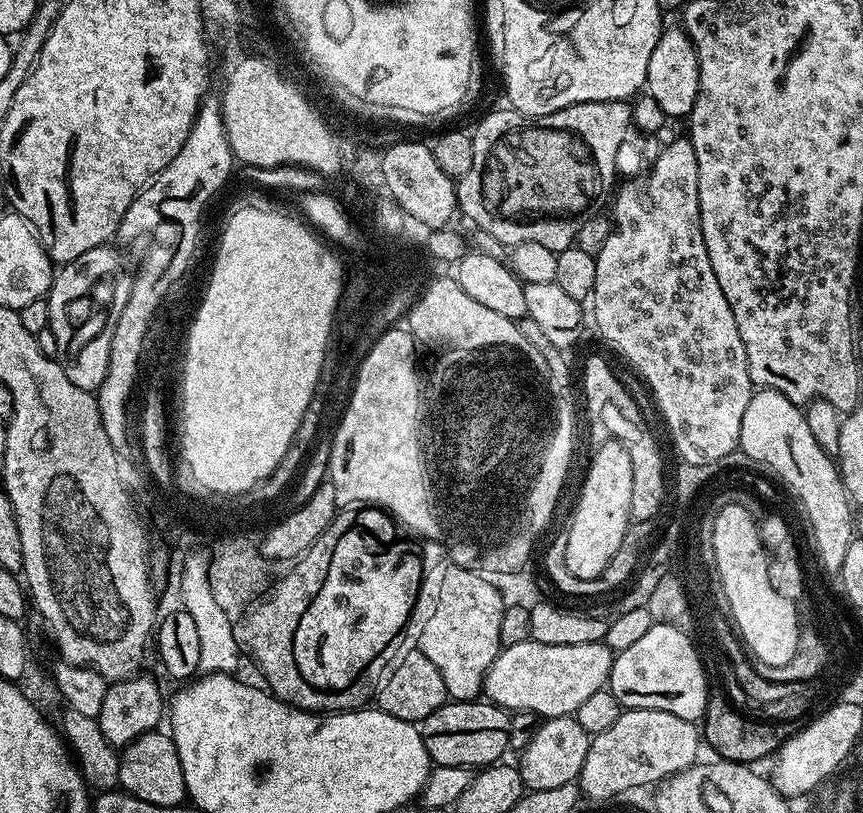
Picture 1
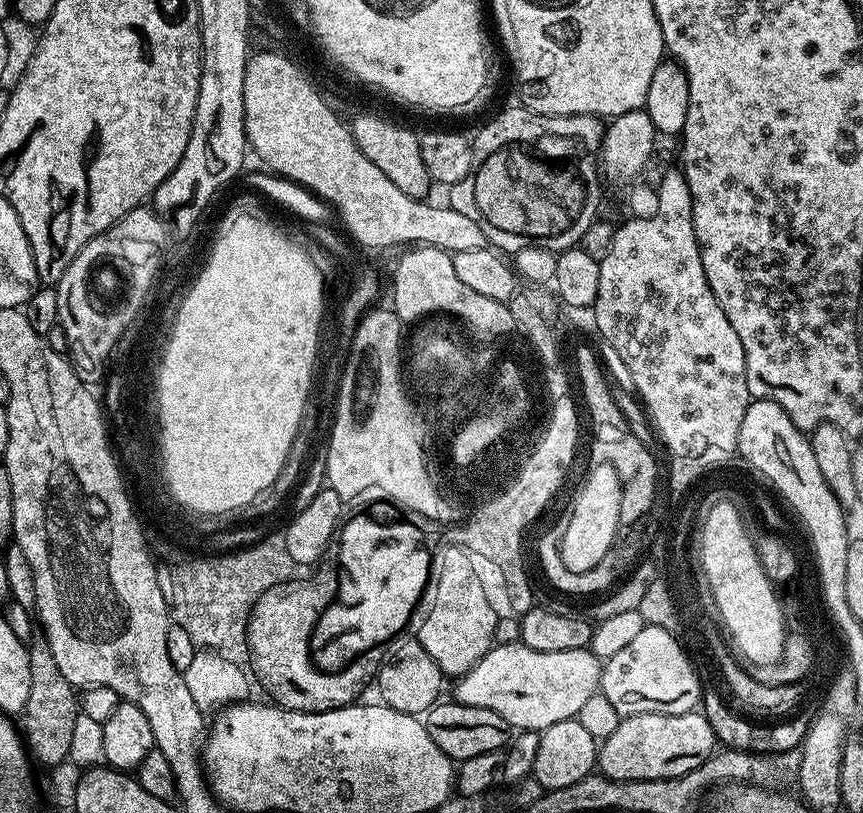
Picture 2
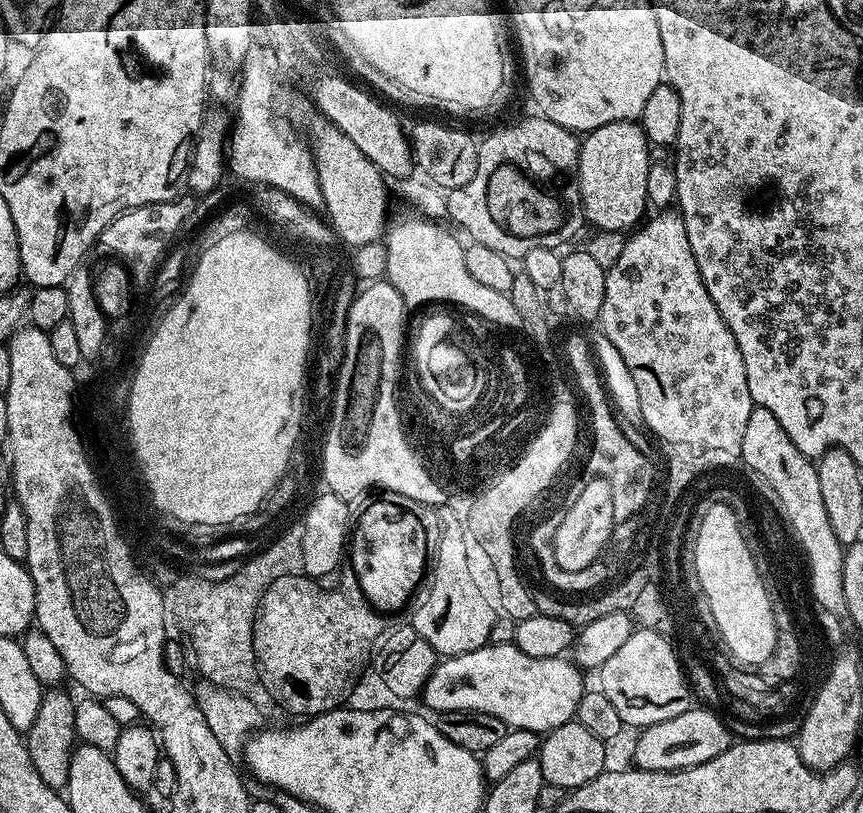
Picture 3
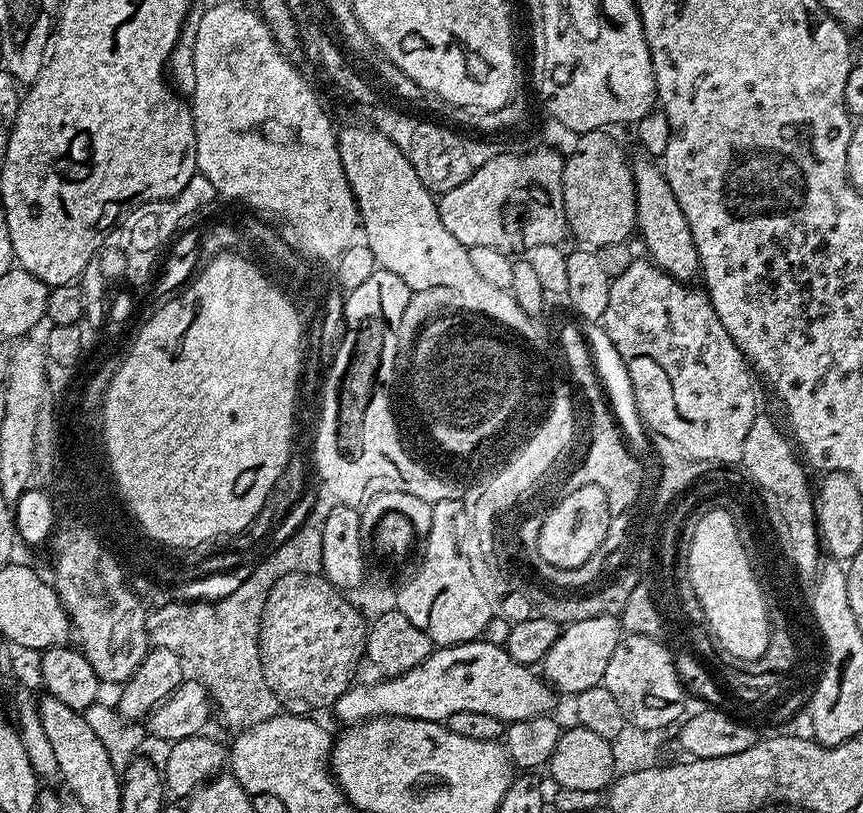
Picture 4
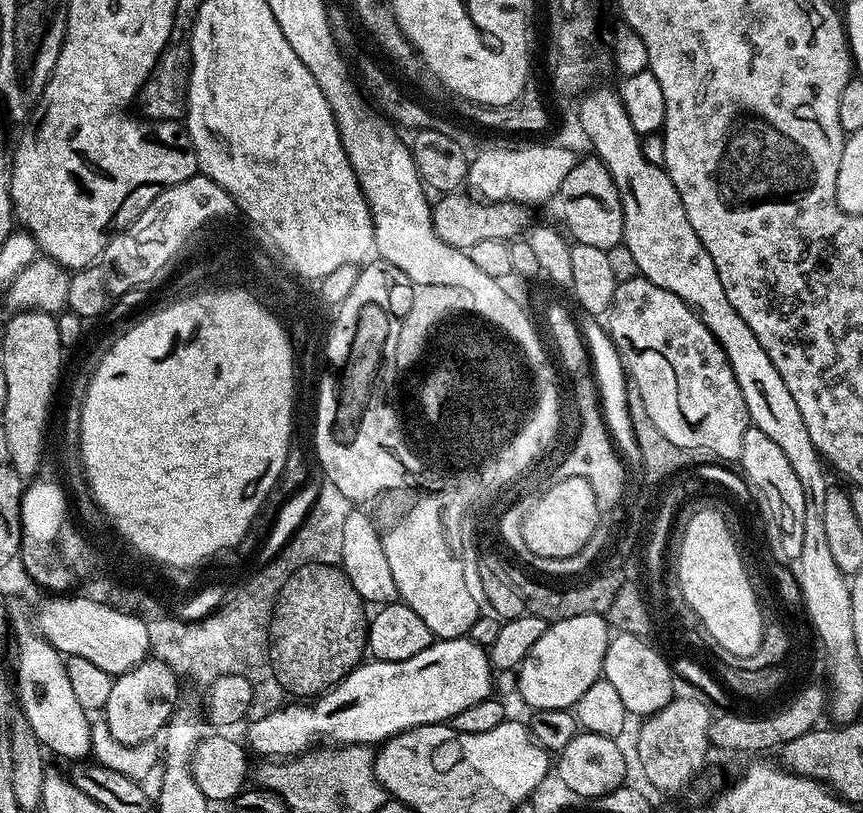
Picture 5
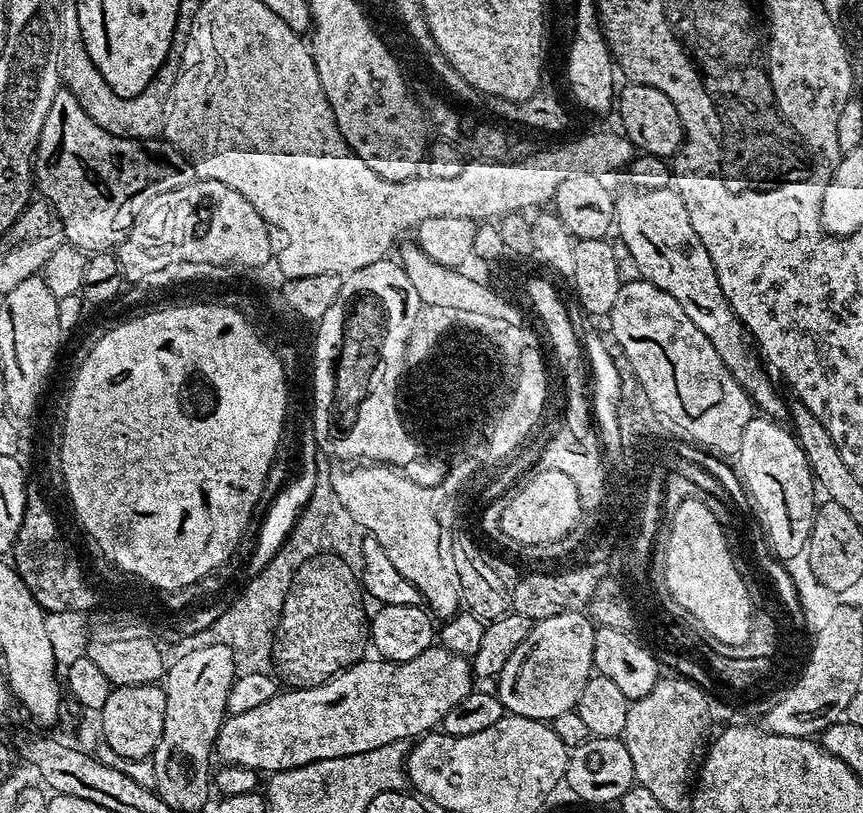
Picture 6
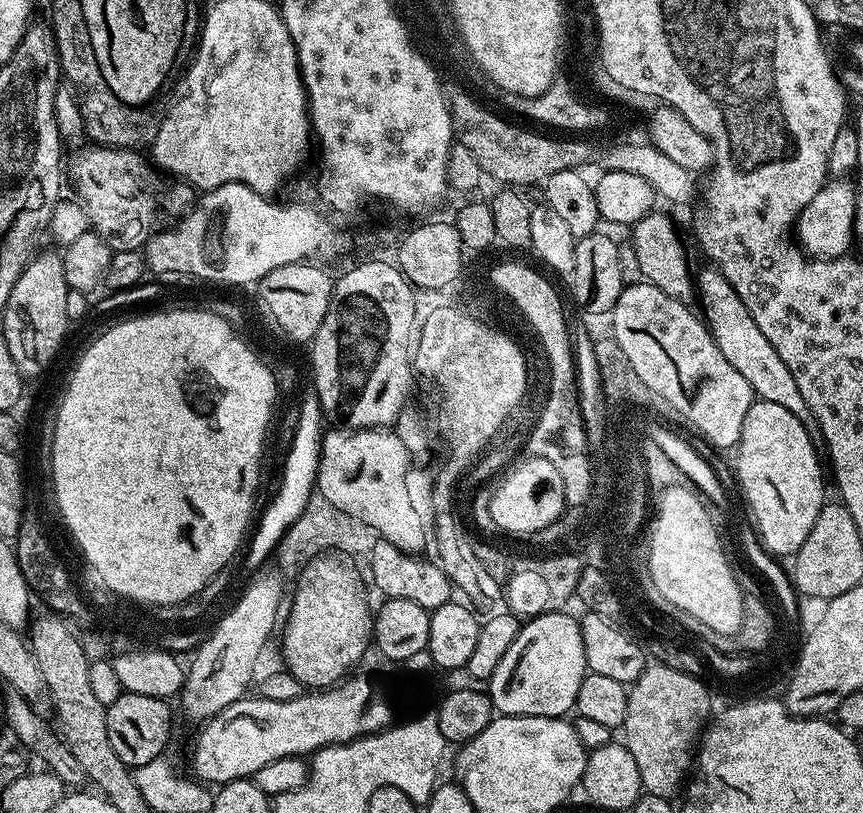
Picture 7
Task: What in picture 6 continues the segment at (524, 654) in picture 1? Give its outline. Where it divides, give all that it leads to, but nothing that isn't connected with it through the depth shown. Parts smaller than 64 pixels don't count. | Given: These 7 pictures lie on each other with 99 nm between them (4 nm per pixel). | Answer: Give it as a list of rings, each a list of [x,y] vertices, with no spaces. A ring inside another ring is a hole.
[[[439,646],[427,648],[418,654],[418,658],[410,658],[410,662],[405,664],[394,664],[383,658],[365,658],[318,686],[284,690],[270,698],[270,702],[262,702],[262,706],[255,710],[229,715],[217,734],[214,752],[217,757],[221,756],[225,765],[253,768],[260,774],[285,772],[315,760],[362,754],[399,740],[408,742],[433,731],[444,721],[447,712],[472,691],[471,663]]]

